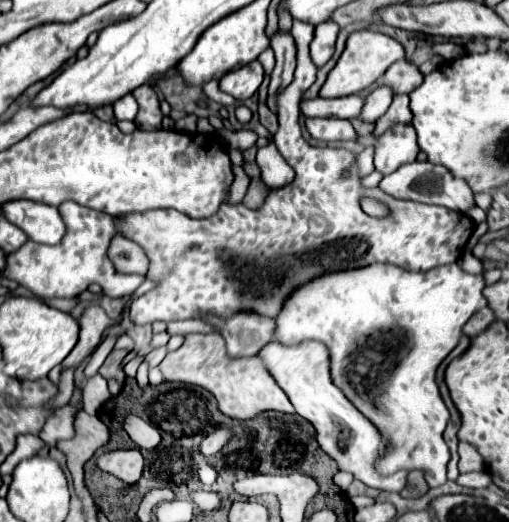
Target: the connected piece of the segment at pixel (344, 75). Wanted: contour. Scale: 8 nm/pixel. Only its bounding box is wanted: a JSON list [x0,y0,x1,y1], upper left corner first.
[319,29,405,97]

